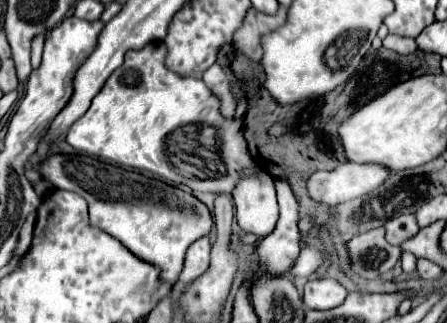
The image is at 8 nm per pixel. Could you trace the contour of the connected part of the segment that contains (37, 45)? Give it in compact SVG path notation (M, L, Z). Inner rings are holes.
M39 35L33 39L33 49L31 49L31 61L33 61L33 69L39 67L39 61L41 61L41 51L43 51L43 41L45 41L45 35Z

